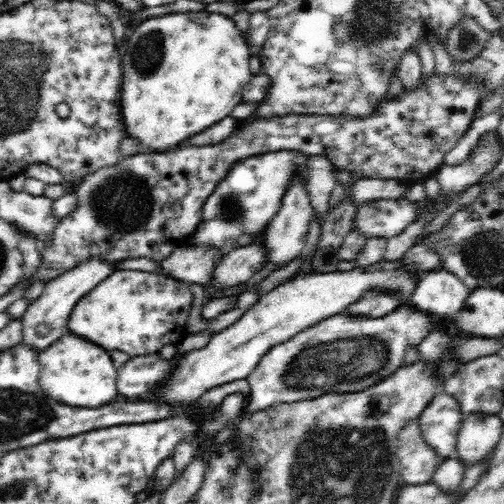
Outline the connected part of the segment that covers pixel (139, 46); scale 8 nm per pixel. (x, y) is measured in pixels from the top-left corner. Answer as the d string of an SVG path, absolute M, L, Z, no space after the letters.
M211 11L168 13L141 22L120 45L122 66L122 117L128 136L136 137L150 151L170 151L193 134L226 118L241 103L242 91L250 82L252 57L247 37L232 17Z

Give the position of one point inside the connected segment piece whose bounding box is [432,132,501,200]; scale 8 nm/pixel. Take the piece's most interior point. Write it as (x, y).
(451, 178)

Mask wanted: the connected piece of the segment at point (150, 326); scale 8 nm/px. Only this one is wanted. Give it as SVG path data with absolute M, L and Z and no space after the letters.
M116 269L74 306L70 332L84 336L106 350L121 350L131 357L159 352L166 344L179 344L188 333L186 320L192 306L192 288L158 273Z

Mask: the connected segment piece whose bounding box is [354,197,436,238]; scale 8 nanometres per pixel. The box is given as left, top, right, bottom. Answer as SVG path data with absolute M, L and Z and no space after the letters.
M403 197L401 200L382 200L382 201L376 201L376 202L370 202L367 203L364 207L360 207L356 209L356 218L354 218L354 227L358 227L360 231L364 231L366 233L366 238L370 237L393 237L397 234L400 234L401 231L404 230L404 227L411 223L417 215L417 212L419 211L419 208L424 206L424 204L432 204L432 202L436 202L436 200L425 200L425 202L422 205L414 205L414 203L410 203L408 199Z

